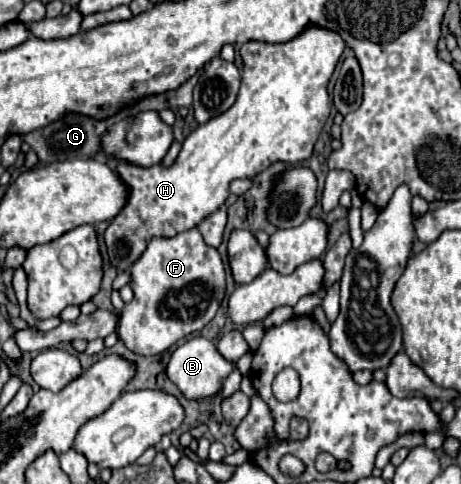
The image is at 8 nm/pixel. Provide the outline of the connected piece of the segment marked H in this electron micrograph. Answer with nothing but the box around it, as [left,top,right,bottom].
[104,27,346,273]

